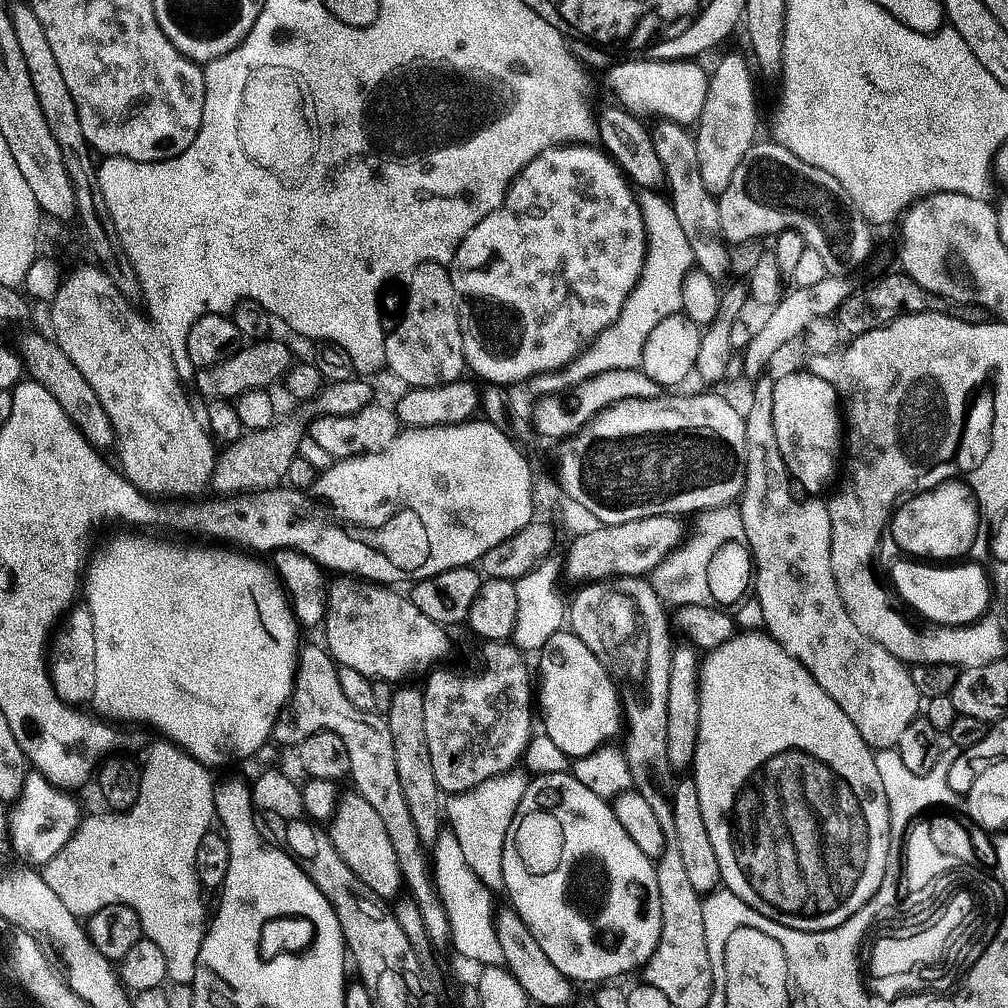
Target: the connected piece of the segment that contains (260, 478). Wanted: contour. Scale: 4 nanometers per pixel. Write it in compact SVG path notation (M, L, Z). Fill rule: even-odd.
M277 423L264 432L248 432L243 440L227 449L228 468L221 467L213 476L214 488L220 492L252 494L281 487L288 479L290 466L298 459L302 433L296 424Z

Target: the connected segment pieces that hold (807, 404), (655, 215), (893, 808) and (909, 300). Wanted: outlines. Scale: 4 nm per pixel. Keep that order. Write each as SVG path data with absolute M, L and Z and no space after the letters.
M792 372L777 382L772 392L770 413L777 436L776 448L788 468L789 477L802 482L809 497L823 497L823 492L832 483L832 487L837 483L842 468L842 453L846 448L837 385L808 372Z
M645 191L639 197L640 209L646 222L648 253L644 259L644 269L640 284L633 290L628 300L628 308L636 317L633 320L621 318L611 327L611 334L605 334L584 353L582 365L588 374L609 372L610 370L640 368L644 363L644 347L654 334L654 326L666 316L677 315L681 311L681 292L686 287L689 273L696 263L682 225L678 222L671 199L659 191Z
M945 747L940 753L934 770L928 775L918 775L911 773L907 769L906 762L903 762L901 754L897 749L881 749L876 752L875 762L877 763L878 774L882 777L882 786L885 787L887 805L890 806L891 842L893 844L896 844L896 828L900 828L900 824L896 824L896 820L900 820L900 816L904 816L904 826L906 827L900 828L900 836L906 840L913 824L925 815L923 812L934 806L952 808L956 804L957 807L959 796L951 790L949 778L954 762L962 755L964 755L963 747Z
M903 272L892 274L882 279L880 284L874 284L866 290L855 291L849 299L842 303L836 318L841 331L850 330L850 336L855 338L895 323L899 316L928 312L942 313L966 322L968 325L988 325L994 320L992 312L981 304L966 300L958 303L956 300L942 298L941 295L930 294L925 287L920 286L918 282Z

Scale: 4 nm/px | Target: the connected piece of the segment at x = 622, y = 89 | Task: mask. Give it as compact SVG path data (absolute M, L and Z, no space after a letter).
M634 60L616 62L608 72L608 88L625 109L636 114L660 114L661 119L672 120L691 129L699 125L708 101L709 69L700 62L683 60Z

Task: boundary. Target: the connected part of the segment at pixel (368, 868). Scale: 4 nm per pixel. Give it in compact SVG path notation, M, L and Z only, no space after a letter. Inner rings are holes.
M352 794L345 804L343 801L339 805L330 824L330 835L333 846L346 862L346 866L350 866L357 881L373 897L381 901L392 900L399 894L400 888L402 892L405 883L400 869L400 856L394 850L394 842L390 842L390 830L386 830L386 822L382 822L382 814L378 814L378 810L374 810L374 806L366 802L366 798Z

